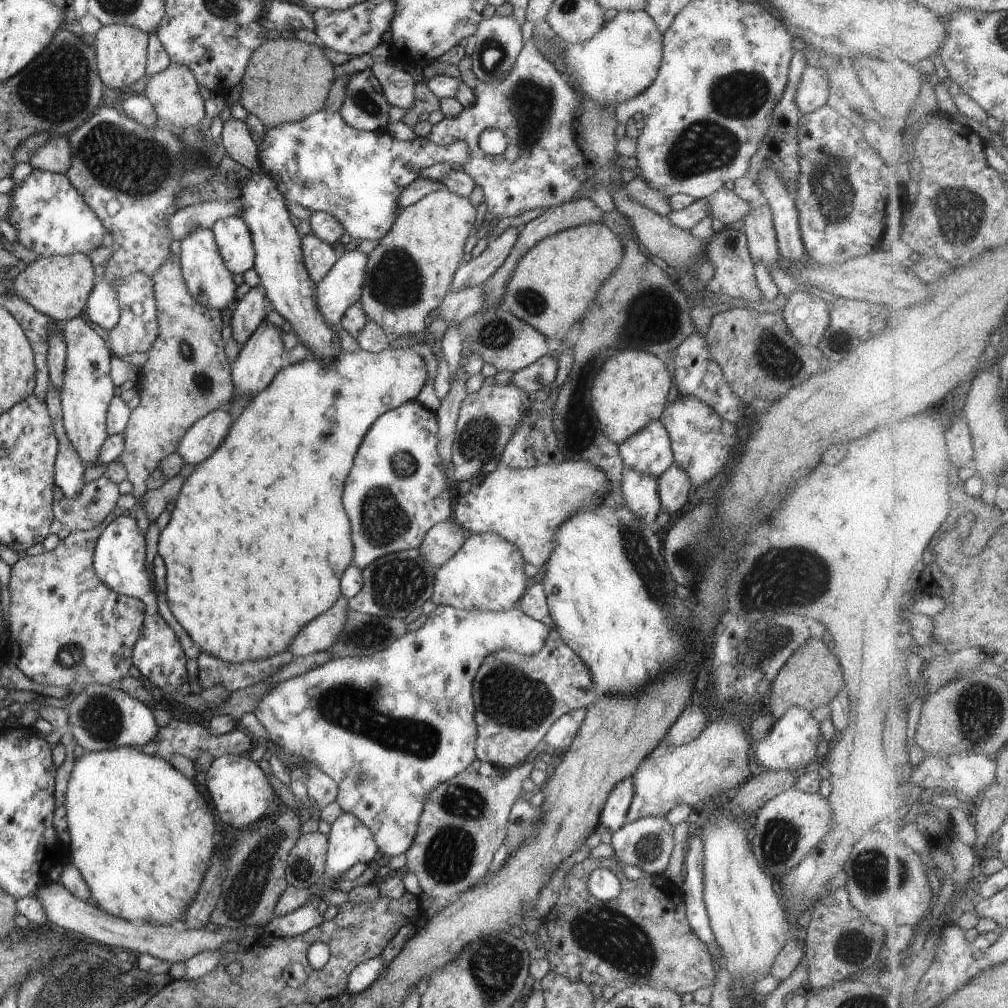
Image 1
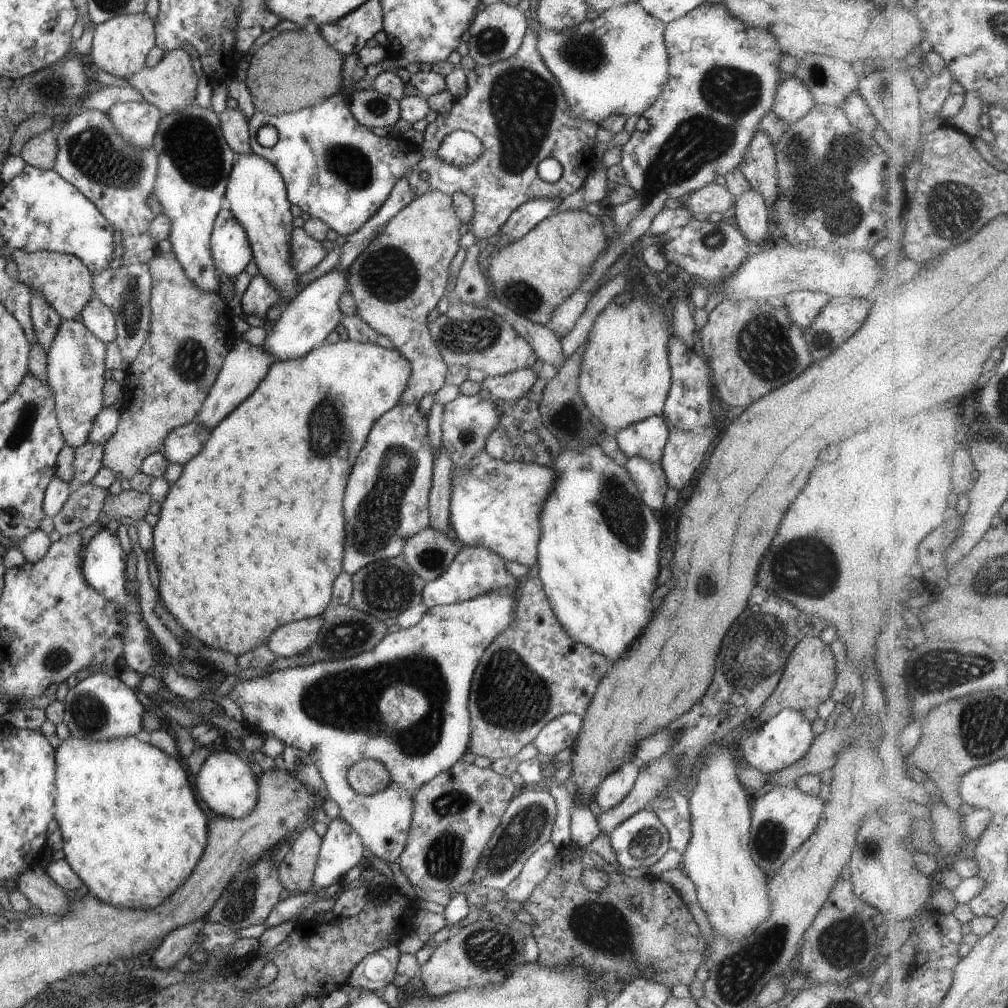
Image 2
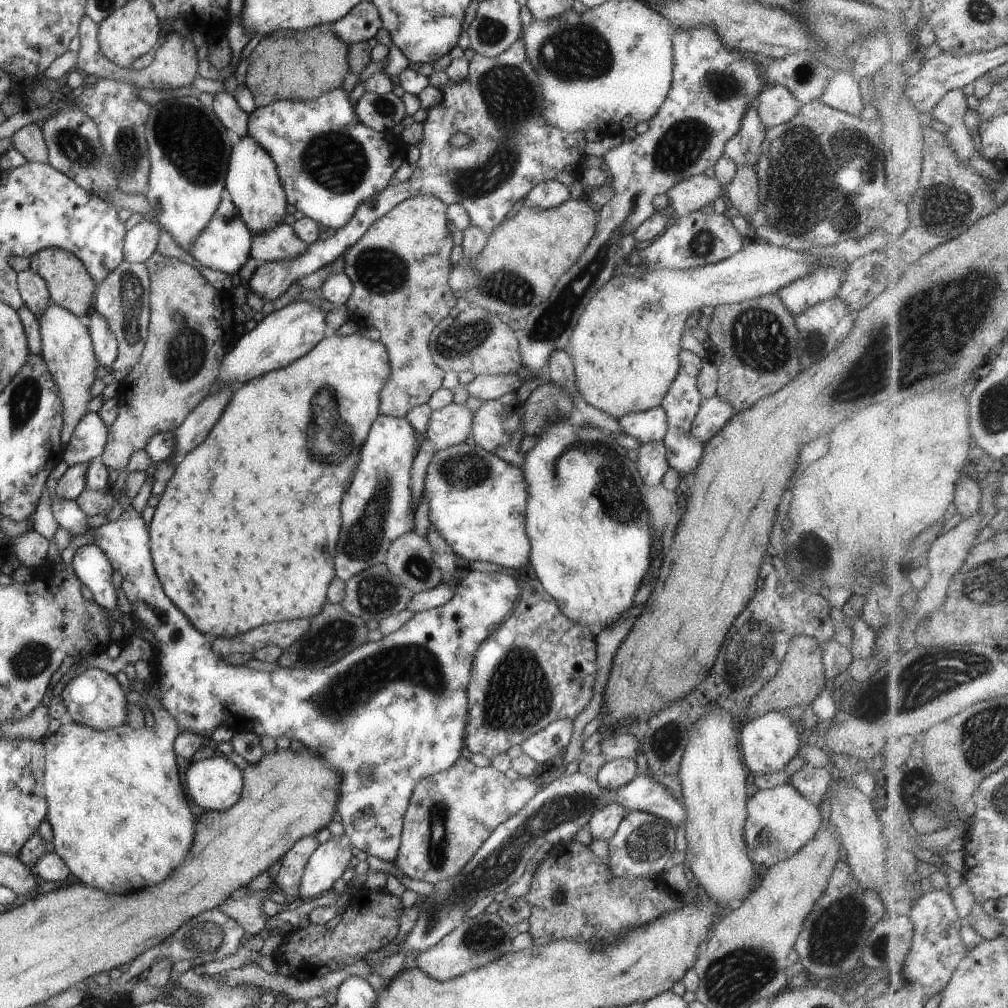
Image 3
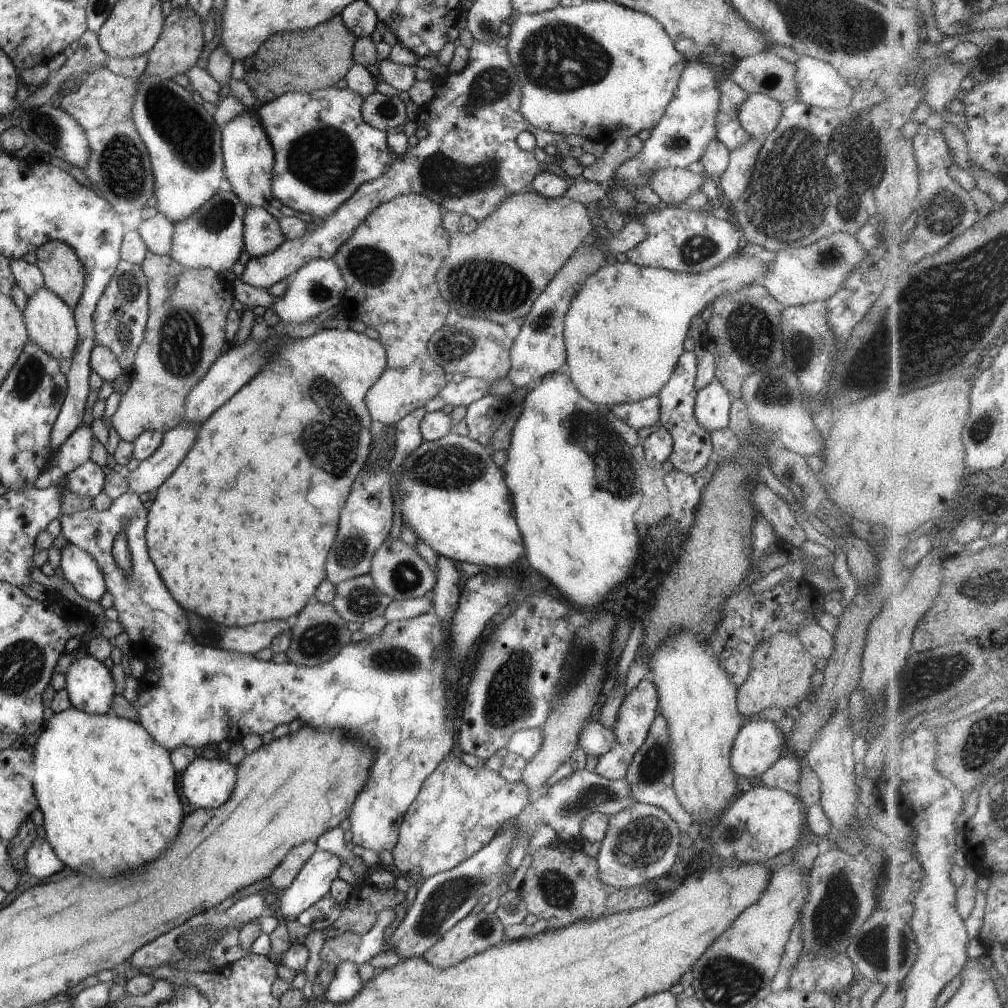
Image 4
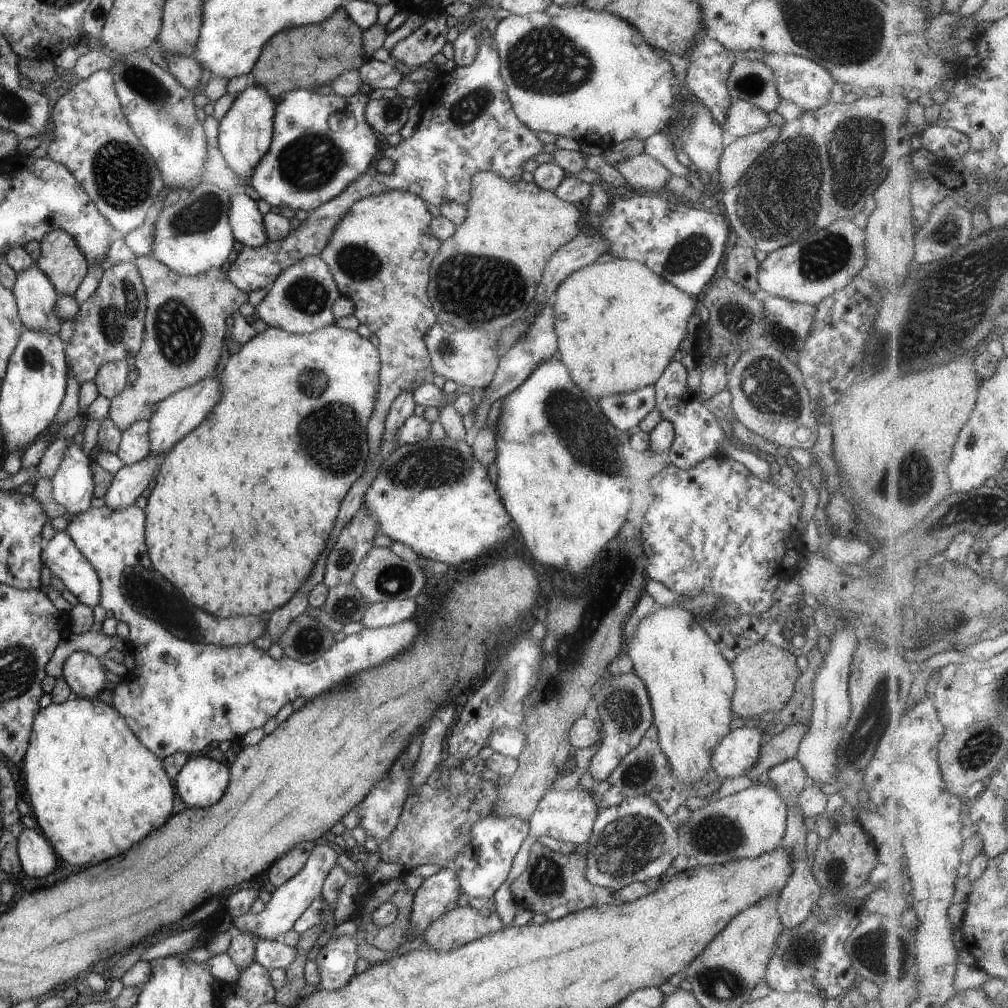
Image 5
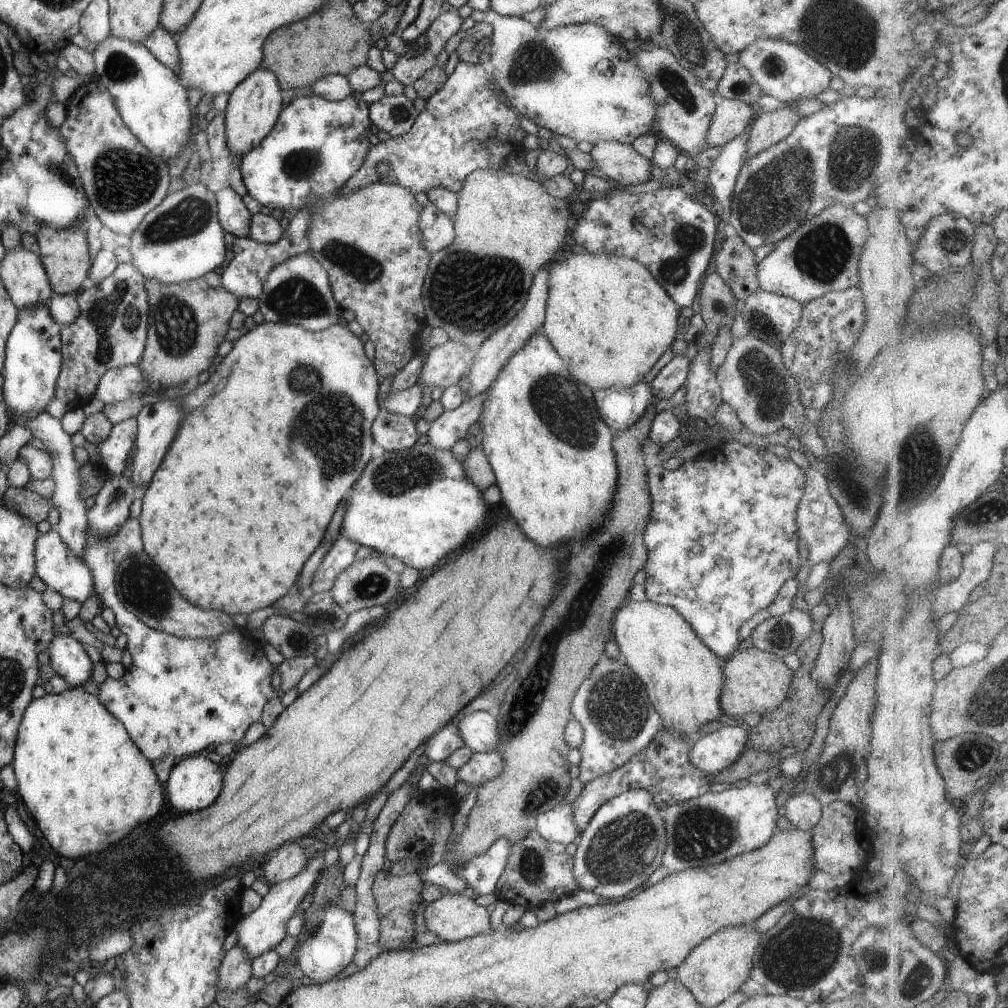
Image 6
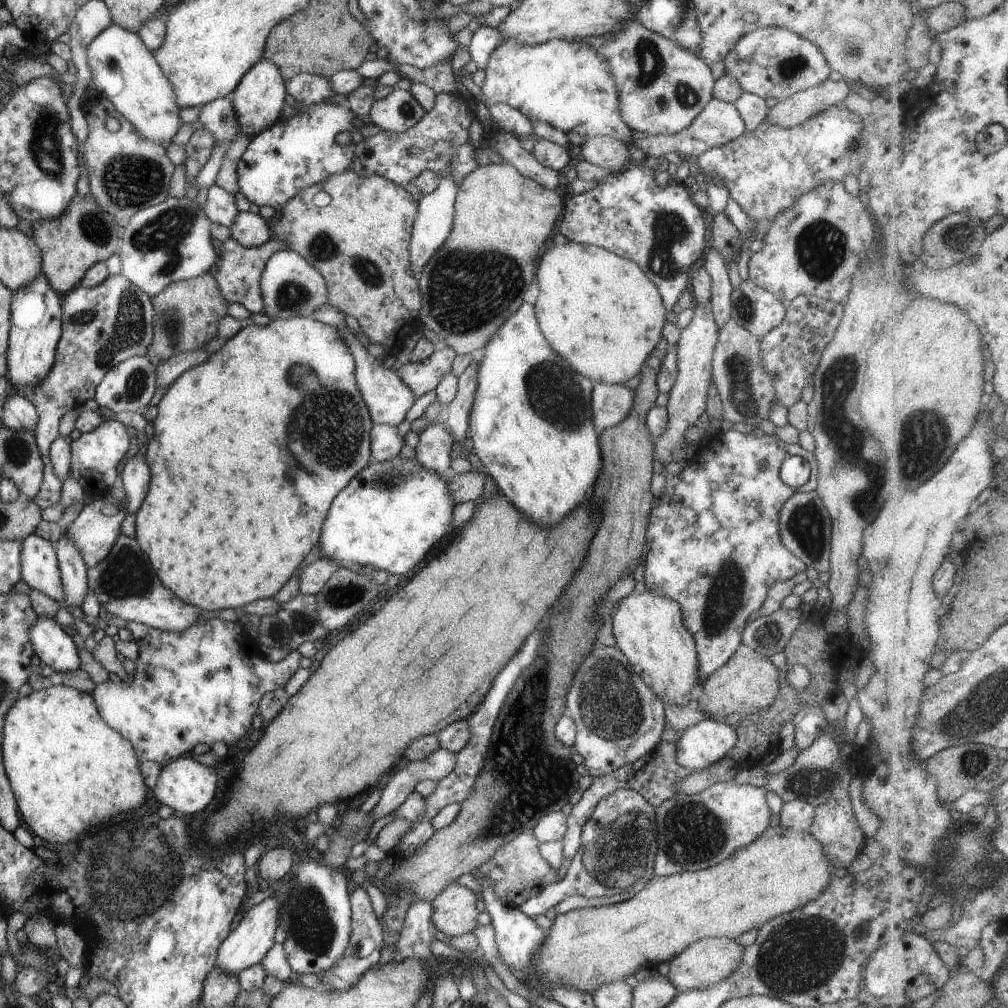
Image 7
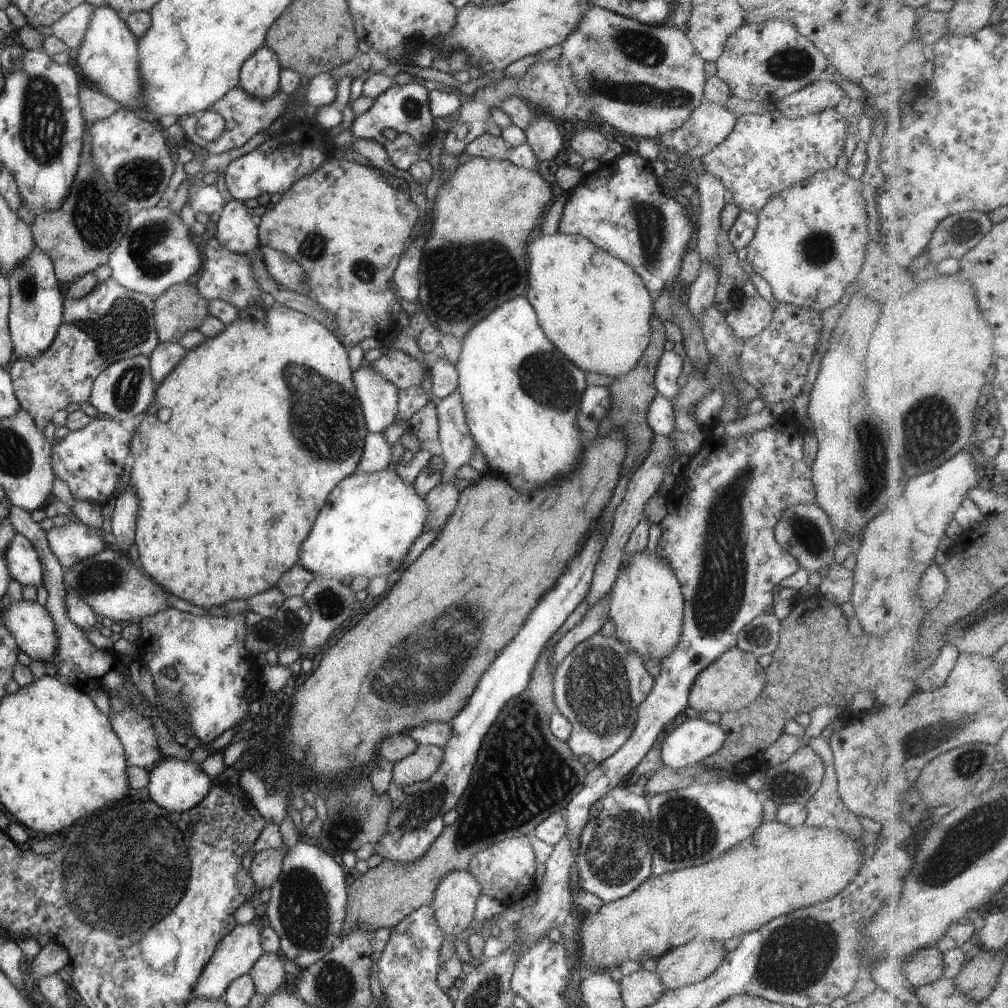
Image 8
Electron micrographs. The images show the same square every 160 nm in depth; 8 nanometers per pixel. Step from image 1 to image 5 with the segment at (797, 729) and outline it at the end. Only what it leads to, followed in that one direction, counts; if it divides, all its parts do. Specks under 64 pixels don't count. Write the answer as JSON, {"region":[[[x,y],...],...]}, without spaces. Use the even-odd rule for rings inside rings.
{"region":[[[741,727],[730,730],[713,748],[710,763],[713,772],[722,779],[737,778],[756,763],[761,746],[761,731]]]}

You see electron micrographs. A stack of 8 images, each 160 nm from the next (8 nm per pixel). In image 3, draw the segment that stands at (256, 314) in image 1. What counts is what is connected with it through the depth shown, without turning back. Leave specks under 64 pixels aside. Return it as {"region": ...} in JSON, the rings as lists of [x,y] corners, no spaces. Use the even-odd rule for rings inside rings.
{"region":[[[521,36],[513,44],[510,44],[503,52],[500,52],[498,55],[492,57],[484,57],[483,55],[475,53],[470,61],[468,62],[468,73],[465,75],[465,78],[461,82],[454,83],[452,80],[448,80],[443,86],[442,92],[442,100],[437,106],[430,108],[427,111],[427,117],[425,121],[422,122],[422,138],[418,143],[420,157],[418,161],[414,164],[411,164],[412,171],[410,175],[407,177],[407,180],[403,182],[389,182],[385,185],[383,190],[380,190],[378,193],[375,193],[373,196],[370,196],[367,200],[364,200],[360,205],[358,205],[353,213],[353,216],[337,230],[330,231],[326,240],[323,241],[315,241],[311,244],[308,244],[307,250],[303,253],[294,257],[288,261],[265,261],[264,264],[261,264],[251,275],[248,280],[248,290],[258,295],[258,300],[260,301],[268,301],[274,300],[281,294],[283,294],[287,287],[298,281],[300,278],[303,278],[306,274],[325,266],[333,262],[339,255],[343,254],[344,250],[351,246],[356,240],[359,240],[360,236],[363,236],[363,233],[373,224],[380,216],[383,216],[388,210],[391,210],[396,204],[399,204],[402,200],[406,198],[419,195],[433,195],[435,198],[438,198],[444,205],[448,205],[451,203],[460,204],[465,212],[468,214],[470,218],[470,223],[475,225],[477,228],[486,230],[487,232],[492,232],[497,226],[503,221],[505,218],[505,214],[509,212],[511,206],[517,202],[517,200],[521,200],[523,196],[525,196],[533,186],[541,181],[552,180],[557,181],[558,183],[564,184],[567,188],[572,185],[572,182],[578,178],[578,167],[579,161],[585,158],[583,153],[583,147],[585,146],[585,138],[583,131],[575,131],[575,132],[565,132],[556,126],[549,125],[546,123],[546,120],[542,117],[541,112],[541,94],[538,88],[538,80],[536,79],[536,74],[534,73],[533,68],[529,64],[527,60],[525,51],[524,51],[524,42]],[[456,132],[462,132],[464,135],[467,135],[470,138],[470,144],[466,147],[461,148],[453,148],[451,144],[449,144],[449,139],[452,134]]]}

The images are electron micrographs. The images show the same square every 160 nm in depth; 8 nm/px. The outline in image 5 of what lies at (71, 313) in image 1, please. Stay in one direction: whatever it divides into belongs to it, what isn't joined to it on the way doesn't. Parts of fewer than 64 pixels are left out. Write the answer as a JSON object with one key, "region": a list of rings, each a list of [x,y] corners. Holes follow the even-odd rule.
{"region":[[[48,232],[40,240],[37,268],[49,279],[61,297],[71,297],[81,284],[88,264],[68,232]]]}

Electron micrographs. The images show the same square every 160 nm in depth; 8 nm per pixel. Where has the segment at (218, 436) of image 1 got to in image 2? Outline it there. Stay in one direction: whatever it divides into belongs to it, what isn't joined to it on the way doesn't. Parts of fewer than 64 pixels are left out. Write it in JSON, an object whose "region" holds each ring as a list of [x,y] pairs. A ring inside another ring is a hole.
{"region":[[[195,421],[175,427],[163,439],[159,451],[170,463],[177,462],[183,466],[199,452],[209,432]]]}

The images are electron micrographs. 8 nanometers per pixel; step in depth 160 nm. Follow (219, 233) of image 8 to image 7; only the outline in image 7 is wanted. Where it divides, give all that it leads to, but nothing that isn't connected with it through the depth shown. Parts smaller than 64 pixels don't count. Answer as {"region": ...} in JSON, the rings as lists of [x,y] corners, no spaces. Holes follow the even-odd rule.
{"region":[[[238,212],[233,224],[228,228],[230,237],[241,246],[258,247],[270,239],[269,221],[258,214]]]}

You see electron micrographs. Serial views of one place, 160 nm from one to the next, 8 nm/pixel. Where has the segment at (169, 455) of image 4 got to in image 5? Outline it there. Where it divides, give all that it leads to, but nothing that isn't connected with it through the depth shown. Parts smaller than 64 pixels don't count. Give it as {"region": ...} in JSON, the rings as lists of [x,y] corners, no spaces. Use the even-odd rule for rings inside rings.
{"region":[[[147,455],[137,462],[123,465],[113,475],[111,484],[107,492],[102,496],[104,505],[110,509],[122,509],[123,507],[134,504],[135,499],[145,490],[146,486],[151,486],[155,474],[162,463],[163,458],[157,455]]]}

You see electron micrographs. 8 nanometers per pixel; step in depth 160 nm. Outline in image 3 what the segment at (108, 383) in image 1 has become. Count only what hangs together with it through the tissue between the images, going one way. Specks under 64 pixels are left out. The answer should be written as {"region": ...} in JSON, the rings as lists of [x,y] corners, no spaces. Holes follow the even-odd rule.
{"region":[[[50,302],[37,318],[41,345],[40,357],[45,361],[47,370],[55,381],[58,395],[61,399],[63,424],[60,432],[60,441],[62,450],[64,450],[75,425],[87,413],[85,408],[87,408],[87,402],[91,398],[89,387],[95,380],[93,374],[95,374],[95,368],[99,364],[95,360],[92,340],[88,335],[86,324],[82,318],[76,317],[53,302]]]}

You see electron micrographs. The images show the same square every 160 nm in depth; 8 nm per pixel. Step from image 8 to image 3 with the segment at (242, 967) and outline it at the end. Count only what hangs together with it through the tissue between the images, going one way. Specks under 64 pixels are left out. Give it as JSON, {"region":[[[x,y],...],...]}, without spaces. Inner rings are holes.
{"region":[[[345,833],[329,835],[327,840],[318,843],[305,863],[298,886],[299,898],[306,901],[329,892],[334,880],[348,866],[351,848]]]}

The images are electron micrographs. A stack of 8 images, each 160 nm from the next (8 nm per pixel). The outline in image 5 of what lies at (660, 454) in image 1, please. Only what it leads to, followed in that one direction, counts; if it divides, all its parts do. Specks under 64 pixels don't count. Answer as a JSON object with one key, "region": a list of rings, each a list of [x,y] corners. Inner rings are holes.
{"region":[[[651,385],[630,393],[602,396],[597,401],[602,413],[621,434],[637,428],[656,403]]]}

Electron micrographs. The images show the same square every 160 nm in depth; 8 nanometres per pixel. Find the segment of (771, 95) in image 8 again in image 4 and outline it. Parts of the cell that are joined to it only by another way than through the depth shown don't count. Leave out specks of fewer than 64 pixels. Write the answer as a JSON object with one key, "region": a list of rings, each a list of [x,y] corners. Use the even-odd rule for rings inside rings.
{"region":[[[805,55],[794,63],[796,95],[793,102],[822,109],[850,107],[851,95],[856,89],[850,87],[846,78],[830,64]]]}

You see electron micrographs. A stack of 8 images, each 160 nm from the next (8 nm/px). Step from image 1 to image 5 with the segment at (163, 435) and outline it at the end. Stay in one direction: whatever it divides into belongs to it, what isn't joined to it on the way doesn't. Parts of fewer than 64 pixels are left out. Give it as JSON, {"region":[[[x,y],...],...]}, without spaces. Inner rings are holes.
{"region":[[[151,254],[135,256],[132,263],[137,267],[146,292],[146,313],[141,346],[134,356],[137,373],[132,374],[135,377],[131,378],[129,386],[125,386],[117,397],[110,399],[109,418],[120,431],[134,422],[148,421],[157,401],[162,401],[176,390],[188,387],[214,374],[221,348],[223,348],[223,340],[227,341],[229,334],[225,320],[243,302],[246,302],[248,297],[220,269],[211,267],[193,276],[181,276],[156,261]]]}

